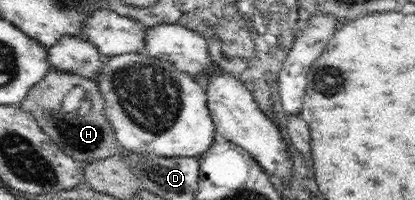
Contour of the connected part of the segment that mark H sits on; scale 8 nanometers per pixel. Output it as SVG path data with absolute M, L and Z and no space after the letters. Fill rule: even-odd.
M50 66L48 73L36 85L33 85L25 98L21 100L20 108L30 112L44 133L78 163L84 164L109 158L119 152L120 146L115 131L105 114L105 100L95 79L75 73L60 73L54 66ZM77 86L81 86L85 90L86 99L91 101L89 112L61 111L65 98Z

